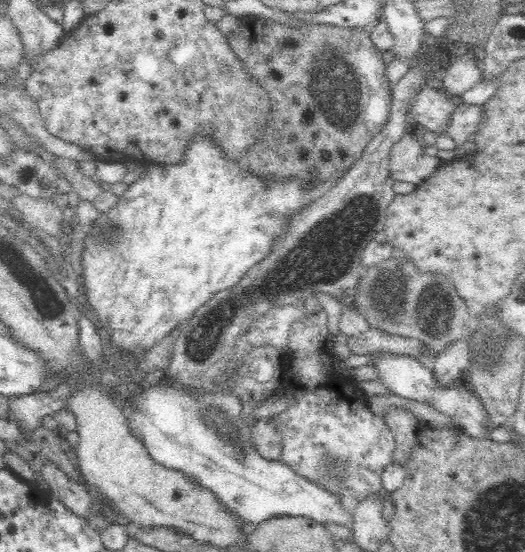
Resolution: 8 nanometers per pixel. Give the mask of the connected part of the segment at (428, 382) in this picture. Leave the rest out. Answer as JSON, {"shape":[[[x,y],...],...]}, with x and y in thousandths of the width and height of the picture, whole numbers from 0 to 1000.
{"shape":[[[735,638],[714,639],[712,643],[722,643],[710,656],[710,665],[722,678],[722,690],[750,714],[785,726],[810,730],[815,743],[832,741],[851,750],[857,754],[865,775],[876,777],[880,784],[888,784],[895,792],[933,793],[937,779],[931,779],[926,768],[926,741],[918,734],[918,723],[903,714],[899,703],[884,707],[884,703],[872,703],[869,694],[853,699],[853,703],[838,699],[829,692],[827,663],[811,667],[800,656],[800,650],[781,645],[760,645],[758,641],[739,641]]]}

